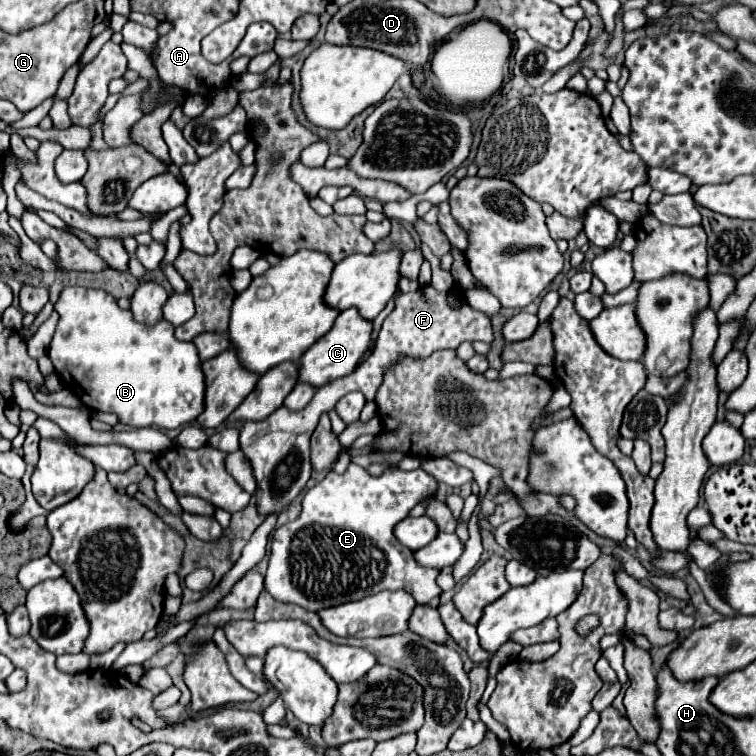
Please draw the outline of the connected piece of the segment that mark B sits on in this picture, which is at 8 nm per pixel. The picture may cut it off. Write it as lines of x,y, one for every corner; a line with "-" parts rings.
80,285
64,287
54,309
60,313
60,321
52,337
48,357
64,381
62,385
78,395
86,407
94,411
116,413
118,421
130,427
156,425
160,429
176,429
194,421
202,413
204,373
196,347
194,343
178,341
170,321
160,319
154,323
154,327
146,327
146,323
138,323
132,317
130,309
118,307
110,293
102,289
86,289

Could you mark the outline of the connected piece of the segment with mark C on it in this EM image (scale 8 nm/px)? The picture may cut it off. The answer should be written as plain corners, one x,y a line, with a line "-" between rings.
346,309
336,317
336,323
332,325
332,329
320,337
302,357
300,357
300,375
298,379
302,383
310,383
314,389
332,383
334,379
342,377
342,375
350,375
350,371
354,371
354,367
358,365
360,355
366,351
368,343
370,343
370,331
372,331
372,323
362,319
358,315
358,311

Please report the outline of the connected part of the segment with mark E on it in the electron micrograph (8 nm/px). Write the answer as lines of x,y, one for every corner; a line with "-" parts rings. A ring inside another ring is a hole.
350,463
342,475
336,471
328,471
328,475
304,495
300,517
274,531
272,555
264,577
264,587
274,599
284,603
296,603
308,611
320,611
348,601
358,601
382,589
390,589
390,591
406,589
414,595
414,599
420,605
430,603
440,593
436,583
438,569
418,567
418,563
412,557
412,551
428,545
438,535
438,527
428,517
406,517
406,515
424,497
434,493
436,493
436,481
432,475
428,475
422,469
402,471
398,467
388,467
382,475
374,477
364,467

